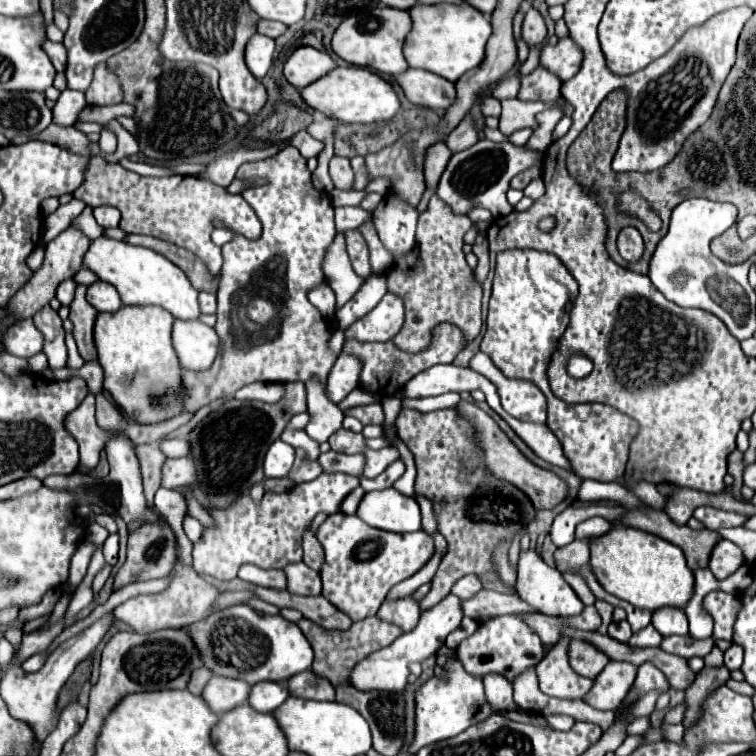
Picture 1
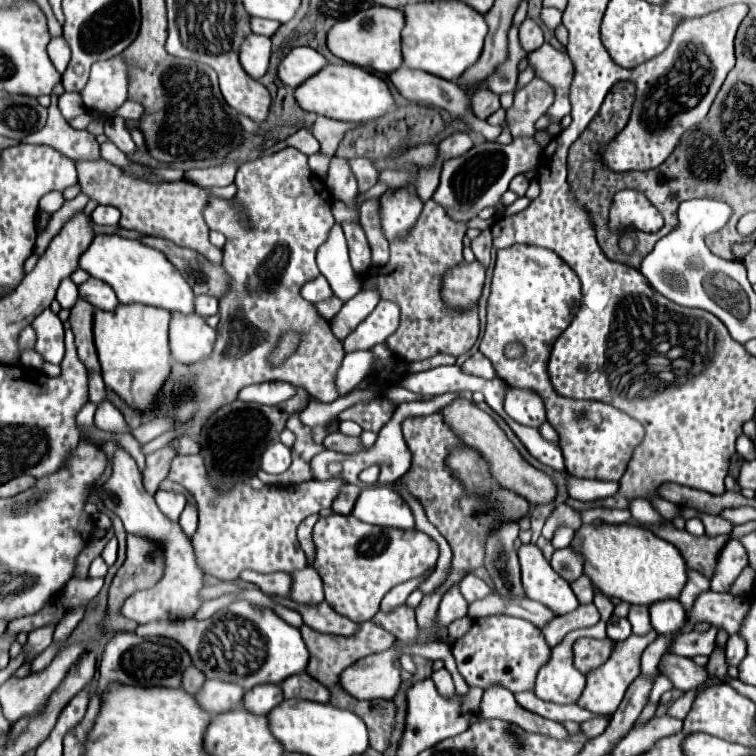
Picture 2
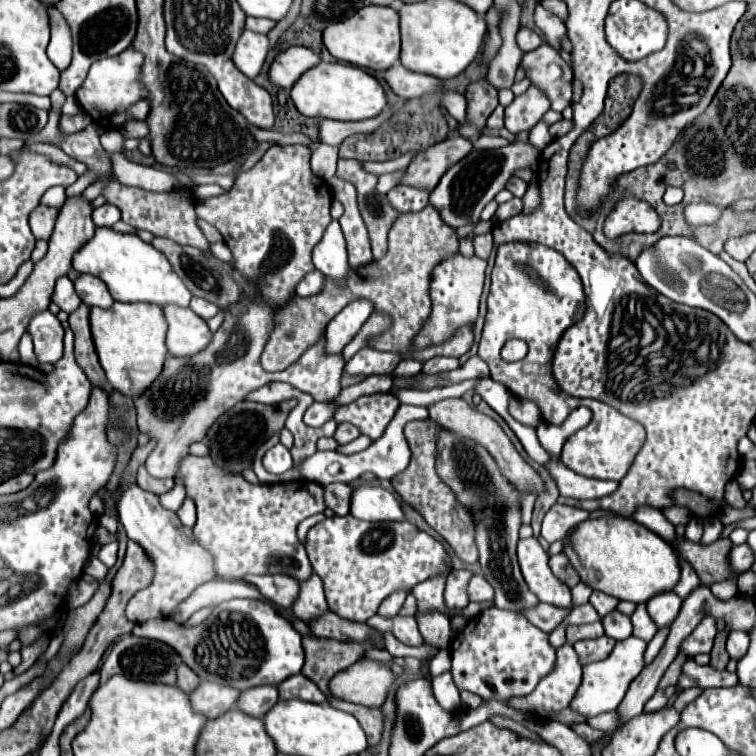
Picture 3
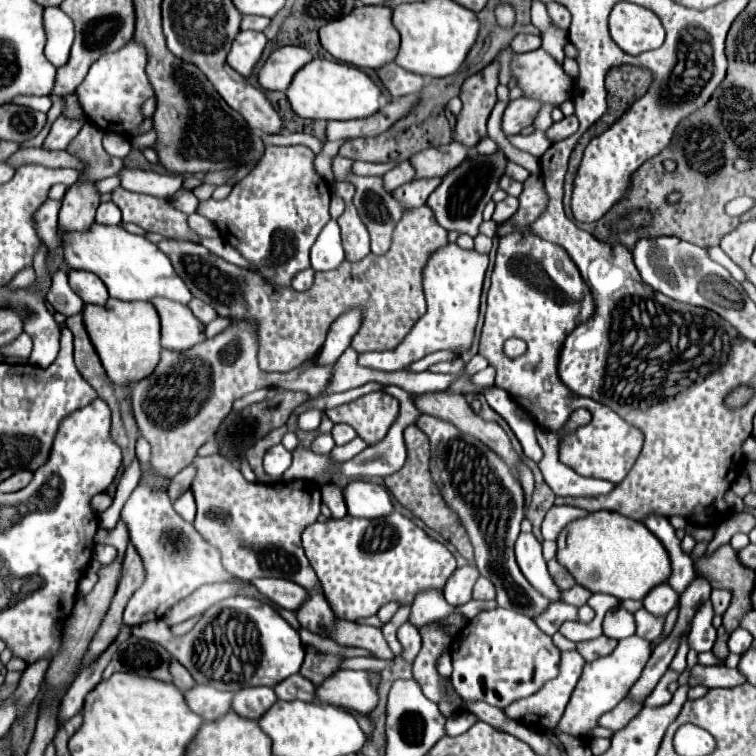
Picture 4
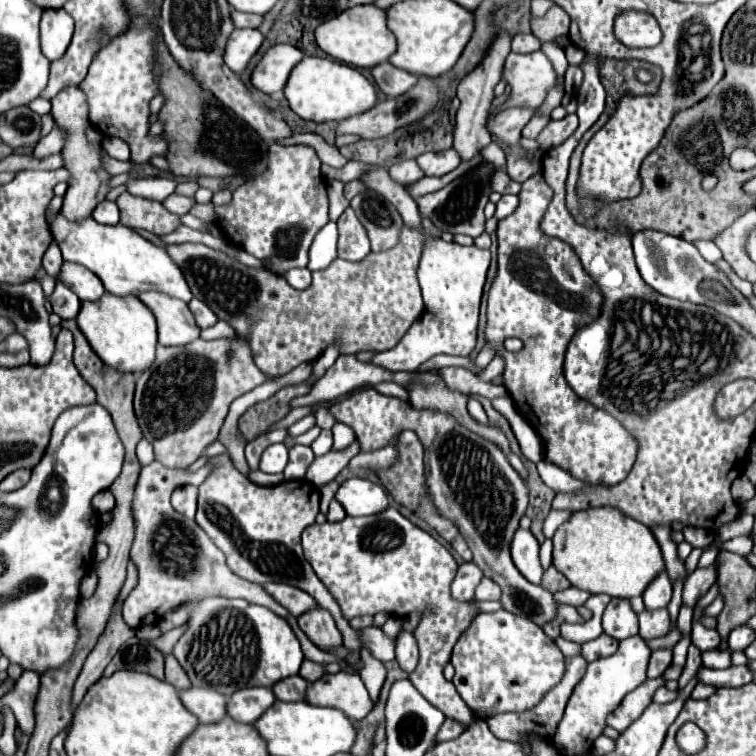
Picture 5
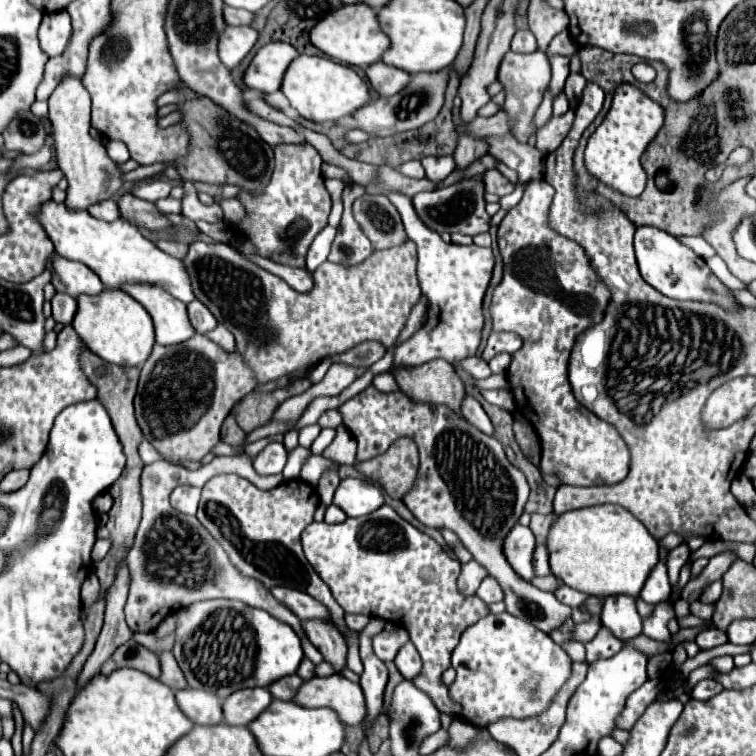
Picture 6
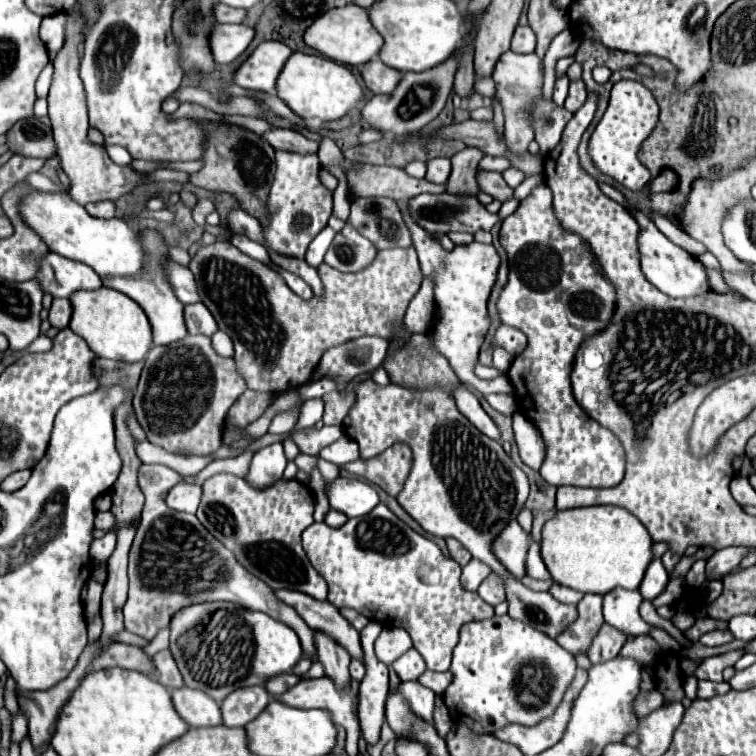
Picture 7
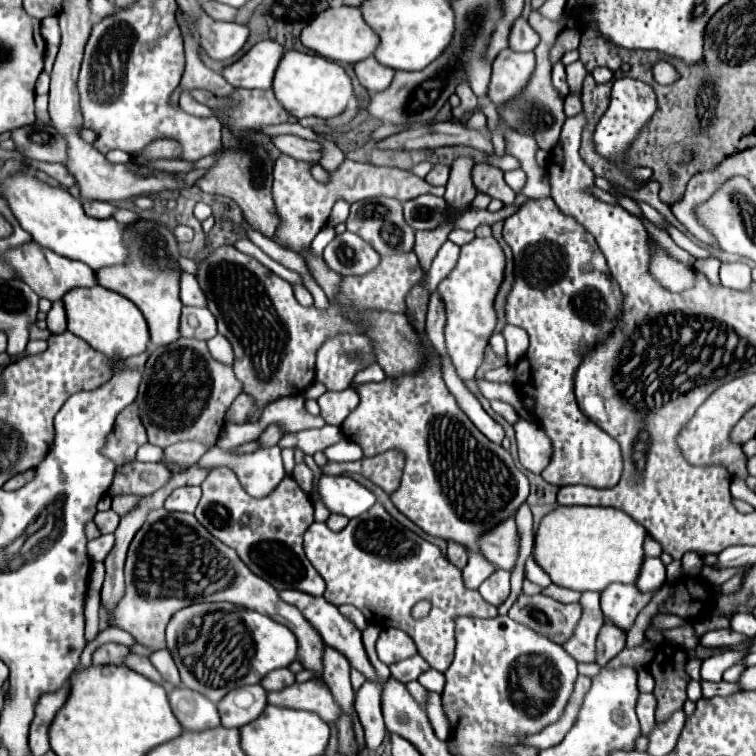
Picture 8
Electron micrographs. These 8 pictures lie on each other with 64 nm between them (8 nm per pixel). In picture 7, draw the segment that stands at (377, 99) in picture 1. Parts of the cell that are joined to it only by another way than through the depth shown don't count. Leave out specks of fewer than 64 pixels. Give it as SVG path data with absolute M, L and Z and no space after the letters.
M292 52L292 58L288 58L288 64L284 64L284 68L280 72L280 80L276 82L276 94L300 118L304 118L304 120L318 118L322 122L330 122L330 120L338 120L338 118L346 116L348 110L354 104L358 104L358 100L362 96L362 88L346 66L342 66L330 58Z

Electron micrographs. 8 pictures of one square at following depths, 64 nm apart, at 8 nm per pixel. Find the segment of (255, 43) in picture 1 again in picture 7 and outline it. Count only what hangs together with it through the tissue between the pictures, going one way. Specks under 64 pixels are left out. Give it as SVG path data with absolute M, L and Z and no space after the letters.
M218 24L212 30L212 56L218 64L230 64L234 62L252 42L254 28L244 24Z

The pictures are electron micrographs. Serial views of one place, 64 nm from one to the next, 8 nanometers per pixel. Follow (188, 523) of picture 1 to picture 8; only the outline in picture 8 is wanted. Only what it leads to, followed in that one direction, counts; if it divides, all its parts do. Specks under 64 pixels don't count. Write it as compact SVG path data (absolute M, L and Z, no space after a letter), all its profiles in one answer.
M200 486L177 488L165 501L164 508L172 512L194 512L202 495Z

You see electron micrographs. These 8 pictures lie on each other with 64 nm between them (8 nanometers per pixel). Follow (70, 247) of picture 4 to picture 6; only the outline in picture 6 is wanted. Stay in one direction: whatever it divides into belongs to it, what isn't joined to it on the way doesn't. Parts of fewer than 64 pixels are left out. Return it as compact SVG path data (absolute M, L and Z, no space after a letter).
M48 200L40 204L36 220L44 226L44 232L48 232L48 238L52 240L56 254L86 264L100 276L104 288L120 288L120 284L140 282L158 284L184 304L196 298L184 262L162 252L156 244L146 240L134 224L128 224L122 218L114 222L102 222L90 216L86 210L68 210L64 202Z

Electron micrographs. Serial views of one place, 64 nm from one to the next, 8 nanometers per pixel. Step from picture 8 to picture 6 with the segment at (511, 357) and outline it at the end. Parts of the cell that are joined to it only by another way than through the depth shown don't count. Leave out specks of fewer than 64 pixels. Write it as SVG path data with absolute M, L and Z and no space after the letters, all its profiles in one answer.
M492 332L490 338L488 338L488 346L486 346L482 358L488 362L488 360L494 358L496 354L500 354L500 352L510 352L510 354L512 354L512 352L516 352L520 346L522 346L522 340L520 340L520 336L516 336L514 332L512 332L512 334L510 334L510 332Z

